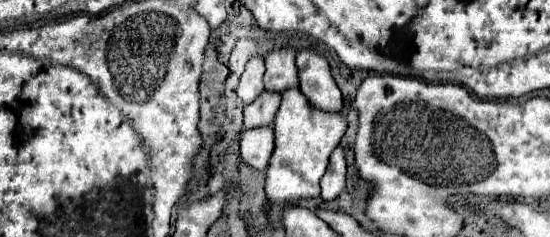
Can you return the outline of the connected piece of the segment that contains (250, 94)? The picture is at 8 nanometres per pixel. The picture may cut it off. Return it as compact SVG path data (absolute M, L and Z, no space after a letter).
M254 55L246 63L246 69L240 75L240 83L238 83L238 89L236 89L242 103L252 103L264 91L262 75L264 75L264 57Z

